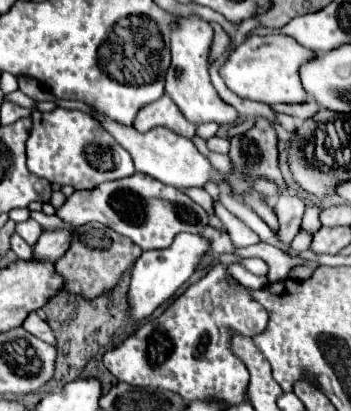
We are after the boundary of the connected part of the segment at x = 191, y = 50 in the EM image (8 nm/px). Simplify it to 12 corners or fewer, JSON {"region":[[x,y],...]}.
{"region":[[178,18],[166,94],[192,124],[234,126],[208,74],[212,26]]}

